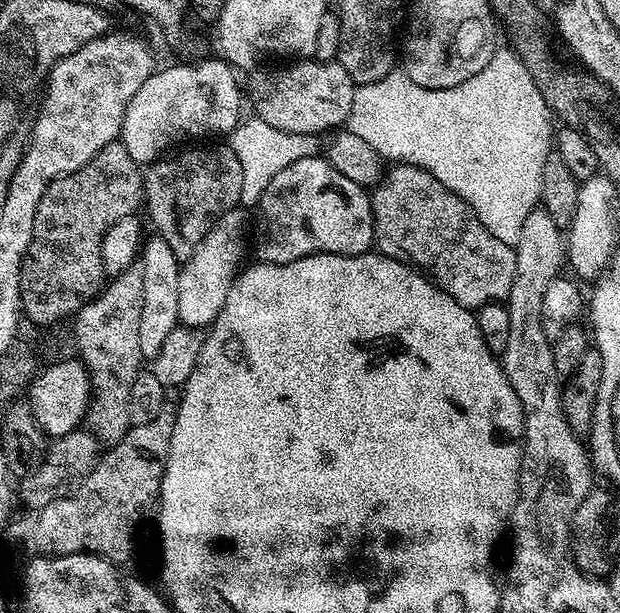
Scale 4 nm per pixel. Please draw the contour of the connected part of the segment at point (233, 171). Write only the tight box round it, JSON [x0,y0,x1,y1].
[143,145,243,261]

